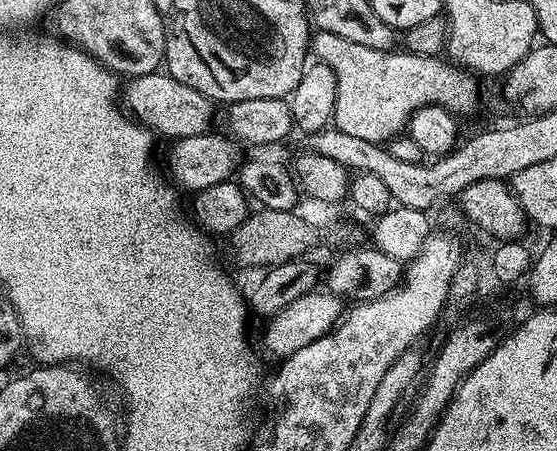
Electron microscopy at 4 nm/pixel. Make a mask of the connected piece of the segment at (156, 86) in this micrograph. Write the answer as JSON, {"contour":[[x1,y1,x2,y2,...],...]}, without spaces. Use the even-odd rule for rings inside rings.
{"contour":[[158,70,146,76,134,76,128,81,129,89,124,89,123,100,128,111,150,132,169,136,173,140,182,140,195,134,203,134,214,127,214,101,207,99,199,90,191,90,183,82]]}

